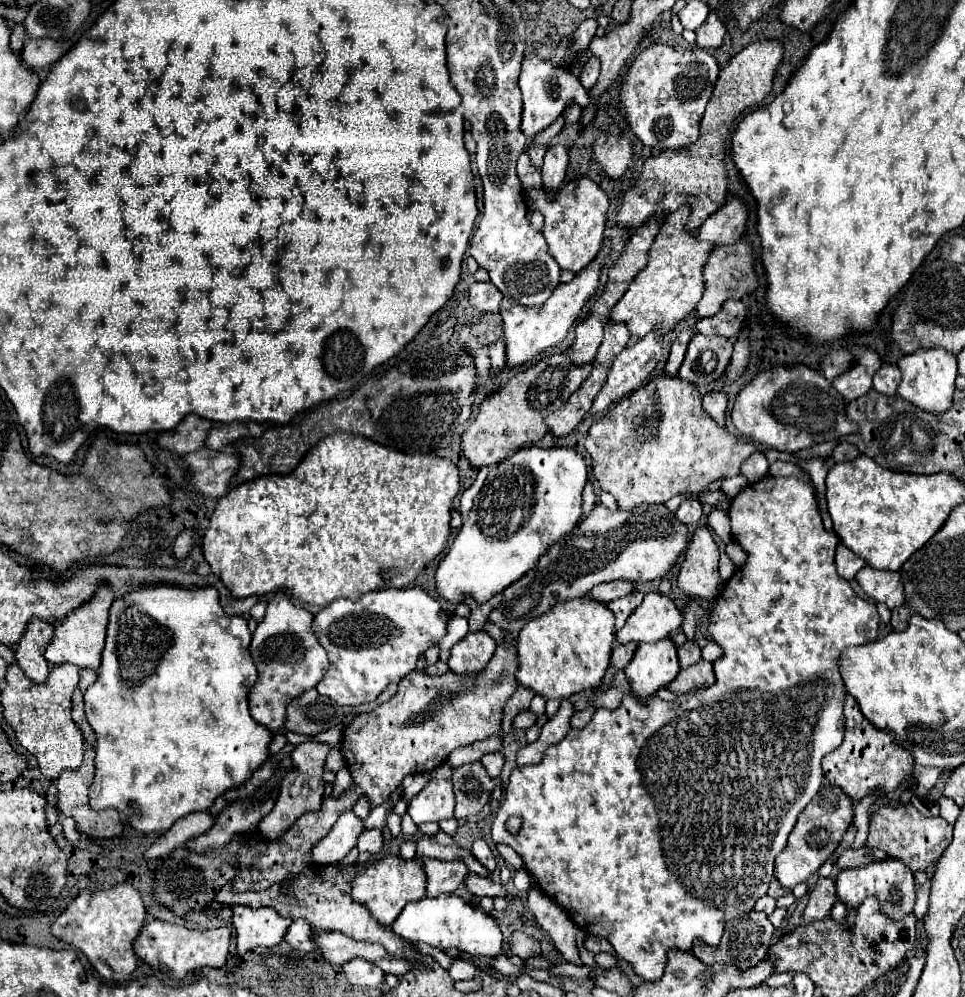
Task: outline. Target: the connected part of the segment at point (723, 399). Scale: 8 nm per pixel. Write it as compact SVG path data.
M708 391L708 393L704 395L702 407L704 407L704 411L706 411L720 427L724 427L724 411L726 411L726 405L728 405L728 397L726 397L726 393L722 393L722 391Z

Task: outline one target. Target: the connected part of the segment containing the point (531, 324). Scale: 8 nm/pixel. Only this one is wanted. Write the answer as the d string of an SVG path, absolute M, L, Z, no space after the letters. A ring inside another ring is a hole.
M606 243L604 249L598 253L598 257L584 271L580 271L570 283L560 283L556 287L556 291L552 293L552 297L542 307L524 309L522 305L512 305L512 307L500 311L502 321L504 321L504 335L506 335L506 363L510 367L528 363L528 361L536 359L544 349L564 341L564 337L568 335L568 329L576 323L584 305L596 295L598 283L600 283L600 273L604 269L604 265L608 263L610 253L612 253L612 245Z

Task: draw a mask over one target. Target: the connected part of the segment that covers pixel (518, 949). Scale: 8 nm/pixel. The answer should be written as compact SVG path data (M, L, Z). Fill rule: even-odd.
M516 931L512 933L512 939L510 939L510 949L512 949L512 955L518 955L522 961L526 961L528 957L534 957L534 955L540 955L542 949L540 949L540 941L522 933L522 931Z

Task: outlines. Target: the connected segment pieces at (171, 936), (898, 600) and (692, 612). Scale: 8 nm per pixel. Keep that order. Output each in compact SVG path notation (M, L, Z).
M160 919L144 923L142 931L134 939L134 951L142 961L150 963L156 969L168 971L176 979L182 979L188 971L194 971L200 967L222 967L226 963L228 945L230 945L228 927L198 931L198 929L188 929L182 925L168 923L168 921L160 921Z
M866 565L858 571L856 581L870 599L886 603L890 609L904 603L904 587L900 583L900 573L878 571Z
M690 601L684 609L684 621L682 621L682 631L686 633L688 639L694 637L694 631L696 631L696 625L702 620L702 616L705 616L705 609L700 606L696 601Z

